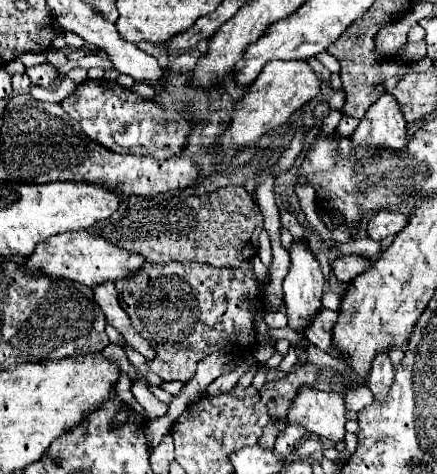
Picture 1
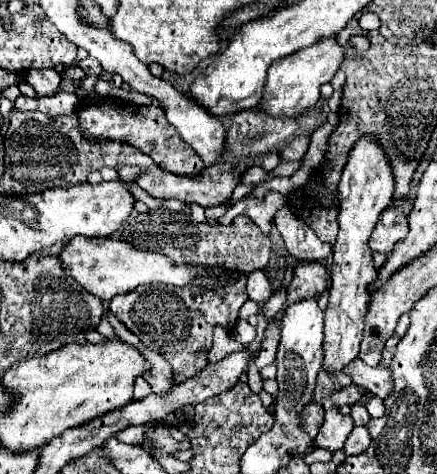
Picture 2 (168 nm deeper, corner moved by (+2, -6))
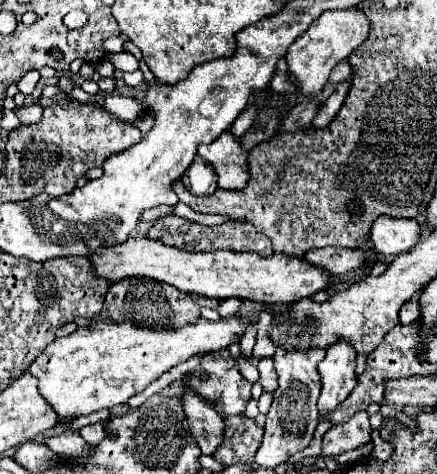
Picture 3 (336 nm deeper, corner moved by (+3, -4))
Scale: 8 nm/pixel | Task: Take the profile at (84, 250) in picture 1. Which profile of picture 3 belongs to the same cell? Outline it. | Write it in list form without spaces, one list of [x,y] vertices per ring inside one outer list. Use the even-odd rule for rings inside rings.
[[[128,238],[118,246],[102,246],[90,254],[90,268],[110,284],[122,278],[144,276],[166,282],[180,292],[204,294],[208,298],[250,298],[268,304],[298,302],[330,284],[328,274],[304,258],[272,254],[262,258],[254,252],[184,252],[148,238]]]

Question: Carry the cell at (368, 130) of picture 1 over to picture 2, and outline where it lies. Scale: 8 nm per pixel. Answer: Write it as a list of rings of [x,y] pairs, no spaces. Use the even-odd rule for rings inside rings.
[[[363,136],[349,154],[349,162],[339,182],[339,234],[333,246],[329,306],[325,310],[325,340],[323,368],[329,374],[341,372],[359,354],[363,336],[363,312],[371,298],[371,284],[377,280],[373,252],[367,242],[383,208],[391,204],[393,176],[389,160],[373,136]]]

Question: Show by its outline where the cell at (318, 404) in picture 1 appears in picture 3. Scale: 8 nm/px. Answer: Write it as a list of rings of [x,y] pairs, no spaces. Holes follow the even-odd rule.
[[[354,414],[348,422],[332,426],[324,434],[324,446],[322,446],[322,456],[338,456],[342,452],[354,450],[360,444],[366,444],[370,440],[370,422],[368,414]]]

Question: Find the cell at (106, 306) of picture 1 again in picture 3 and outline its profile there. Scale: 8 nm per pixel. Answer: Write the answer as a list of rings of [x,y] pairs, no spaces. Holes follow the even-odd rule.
[[[186,394],[186,398],[182,398],[182,408],[186,408],[186,422],[190,432],[196,436],[194,440],[198,440],[202,454],[212,454],[222,442],[222,418],[212,406],[206,406],[206,402],[194,398],[194,394]]]

